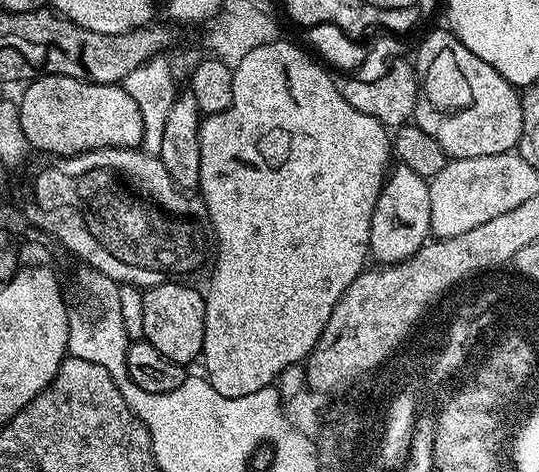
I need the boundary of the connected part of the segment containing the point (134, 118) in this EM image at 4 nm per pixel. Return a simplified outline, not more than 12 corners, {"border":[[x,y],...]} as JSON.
{"border":[[62,74],[19,97],[23,133],[49,156],[142,145],[124,85]]}

